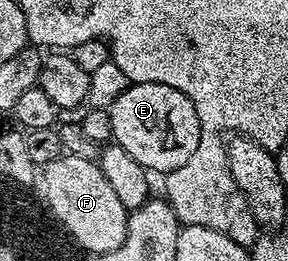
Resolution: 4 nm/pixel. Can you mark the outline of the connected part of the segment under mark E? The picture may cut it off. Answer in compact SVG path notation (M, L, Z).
M137 82L125 85L125 90L113 100L112 106L107 107L112 129L111 141L115 145L126 148L138 164L142 164L149 172L161 170L167 172L174 168L182 168L190 156L194 156L194 148L200 143L200 121L198 112L194 112L194 104L178 88L170 88L166 84L154 84L153 82Z

